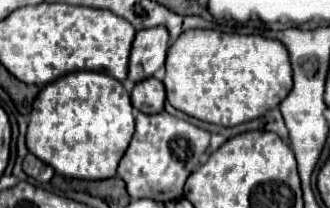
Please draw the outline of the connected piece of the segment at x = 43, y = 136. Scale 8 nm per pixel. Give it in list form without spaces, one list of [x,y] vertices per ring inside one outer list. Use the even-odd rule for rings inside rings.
[[[78,71],[46,85],[34,99],[26,147],[56,173],[72,179],[100,181],[116,175],[116,167],[134,133],[128,89],[106,73]]]

